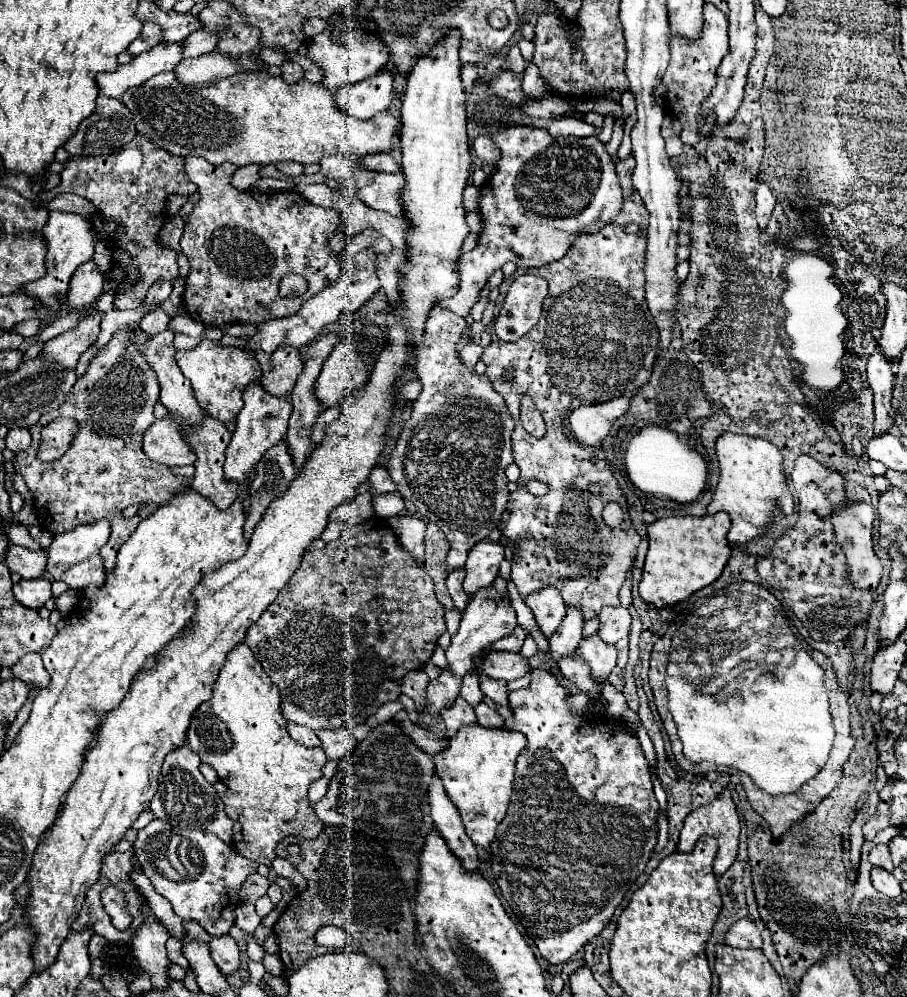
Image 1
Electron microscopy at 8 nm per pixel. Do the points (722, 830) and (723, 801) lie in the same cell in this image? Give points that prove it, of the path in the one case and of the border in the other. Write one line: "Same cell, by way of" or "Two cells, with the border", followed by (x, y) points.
Same cell, by way of (713, 815)

